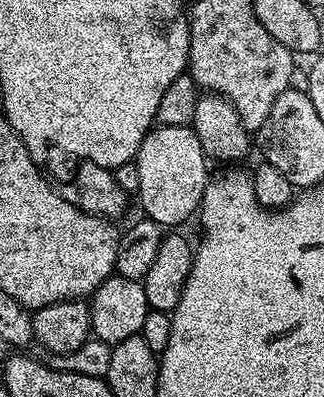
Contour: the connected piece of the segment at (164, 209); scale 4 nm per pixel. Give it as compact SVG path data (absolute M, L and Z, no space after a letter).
M156 125L145 136L145 140L133 160L137 164L137 176L141 176L137 201L143 205L144 212L142 213L148 219L154 221L160 228L179 228L186 218L194 219L196 217L207 187L209 159L201 148L201 140L195 135L191 126Z

